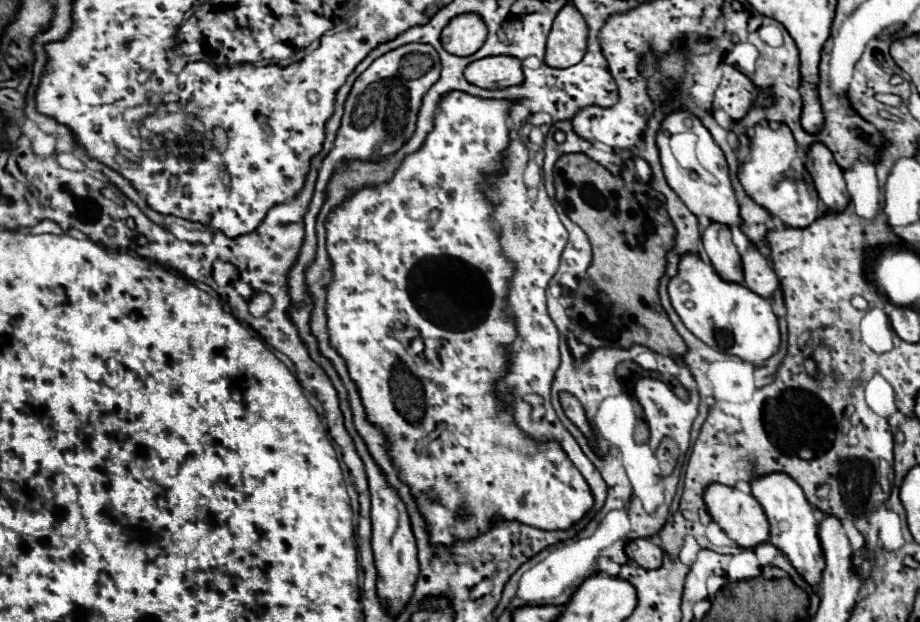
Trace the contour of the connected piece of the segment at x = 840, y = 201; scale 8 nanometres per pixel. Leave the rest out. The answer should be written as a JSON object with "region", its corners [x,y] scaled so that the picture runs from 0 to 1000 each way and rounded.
{"region":[[[885,228],[878,241],[878,277],[883,280],[885,299],[891,322],[904,338],[917,338],[922,328],[922,305],[913,267],[904,254],[904,244],[893,228]]]}

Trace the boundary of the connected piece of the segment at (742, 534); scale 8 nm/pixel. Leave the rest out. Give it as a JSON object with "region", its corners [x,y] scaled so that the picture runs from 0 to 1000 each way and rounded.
{"region":[[[774,778],[765,791],[765,810],[770,814],[770,826],[774,836],[807,881],[820,881],[822,875],[828,875],[835,868],[835,833],[828,820],[828,814],[822,807],[817,794],[809,794],[796,781],[787,778]]]}

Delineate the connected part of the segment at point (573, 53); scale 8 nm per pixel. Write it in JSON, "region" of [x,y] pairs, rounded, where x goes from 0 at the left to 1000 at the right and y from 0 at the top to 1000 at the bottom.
{"region":[[[615,6],[607,19],[600,51],[596,58],[596,77],[598,77],[596,103],[609,113],[626,106],[626,100],[630,100],[630,93],[637,84],[637,55],[639,45],[635,29],[622,6]]]}

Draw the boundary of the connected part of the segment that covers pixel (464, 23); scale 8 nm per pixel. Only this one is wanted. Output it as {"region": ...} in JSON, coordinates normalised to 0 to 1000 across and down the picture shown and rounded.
{"region":[[[504,23],[493,29],[480,51],[480,74],[485,84],[507,93],[526,74],[530,48],[517,23]]]}

